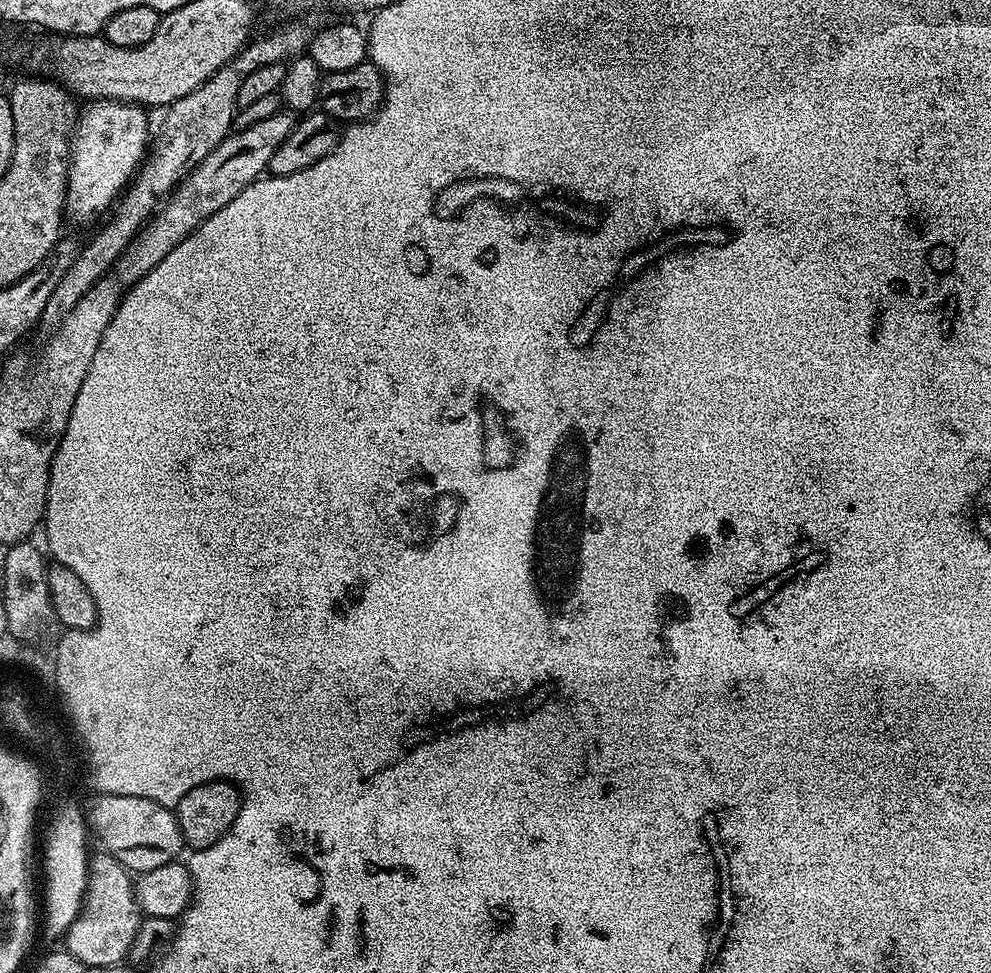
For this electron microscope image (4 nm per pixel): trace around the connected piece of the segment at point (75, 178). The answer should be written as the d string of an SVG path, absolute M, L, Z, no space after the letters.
M98 99L85 104L68 150L68 185L64 191L64 216L76 224L90 223L117 201L145 159L144 147L150 144L147 111L141 105Z

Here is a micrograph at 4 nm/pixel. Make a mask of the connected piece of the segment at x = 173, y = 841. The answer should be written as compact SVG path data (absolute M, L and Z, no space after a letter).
M100 794L97 800L86 808L86 817L91 835L100 839L99 847L108 852L118 862L122 862L125 868L133 874L158 870L158 866L166 866L177 859L180 848L185 847L184 839L180 833L180 827L176 821L175 811L166 805L151 801L150 798L138 798L137 796L110 796Z

